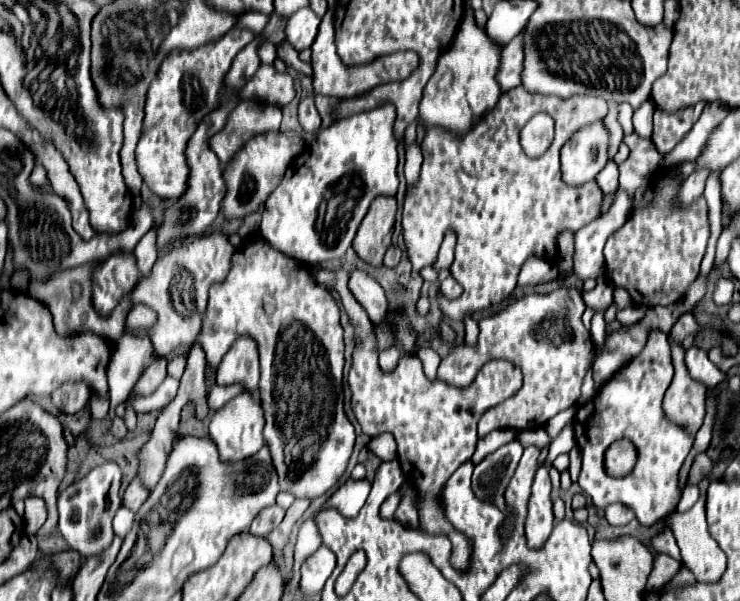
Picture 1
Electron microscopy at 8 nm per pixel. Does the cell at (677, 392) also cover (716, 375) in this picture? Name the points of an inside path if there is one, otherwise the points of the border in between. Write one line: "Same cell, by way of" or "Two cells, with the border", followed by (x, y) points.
Two cells, with the border (685, 351), (684, 361), (686, 367), (688, 368), (689, 374), (696, 381), (703, 383), (707, 387), (707, 390), (709, 392)

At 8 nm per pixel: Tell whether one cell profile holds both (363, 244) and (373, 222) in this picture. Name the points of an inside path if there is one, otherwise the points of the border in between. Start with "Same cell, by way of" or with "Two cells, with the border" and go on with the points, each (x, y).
Same cell, by way of (369, 233)

